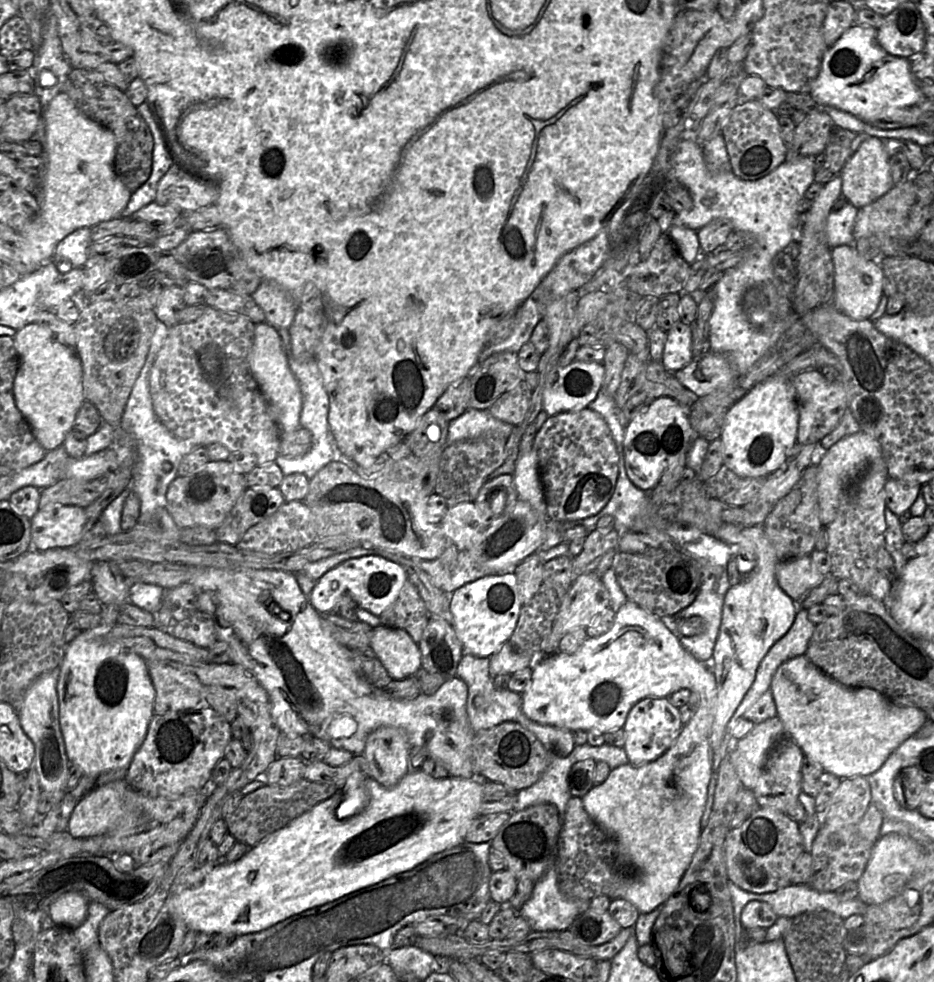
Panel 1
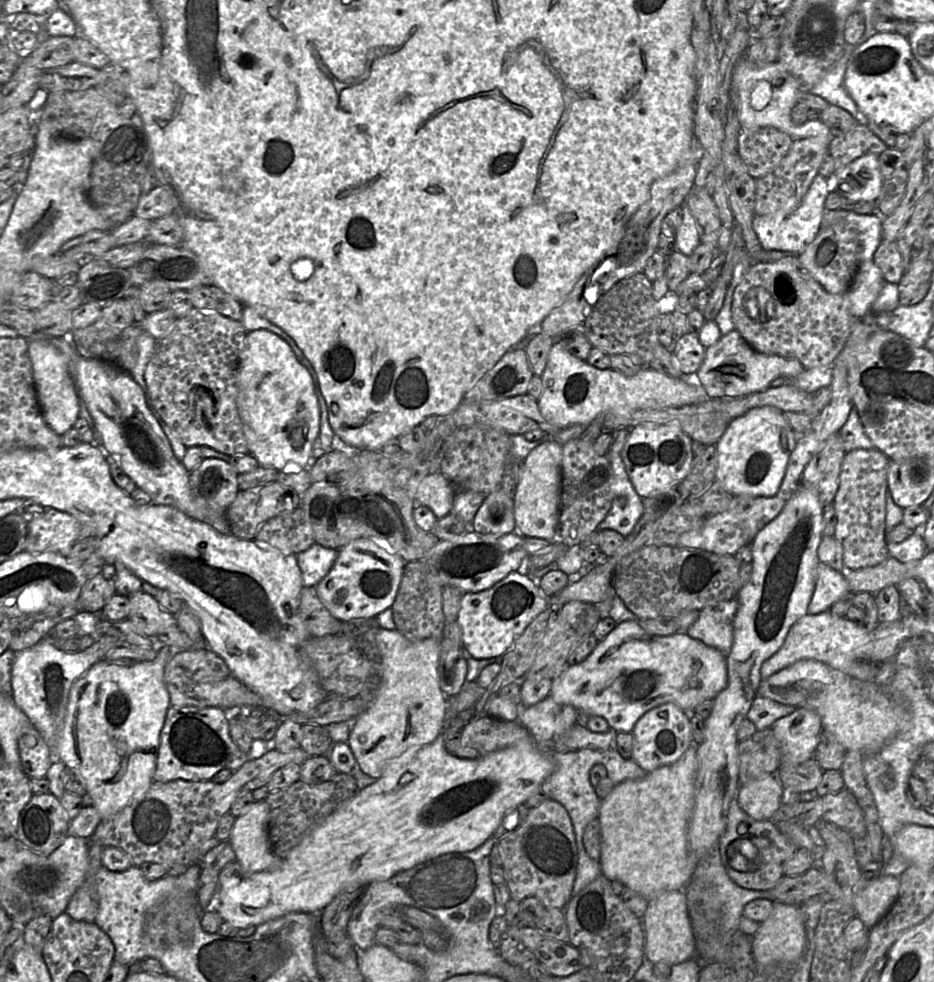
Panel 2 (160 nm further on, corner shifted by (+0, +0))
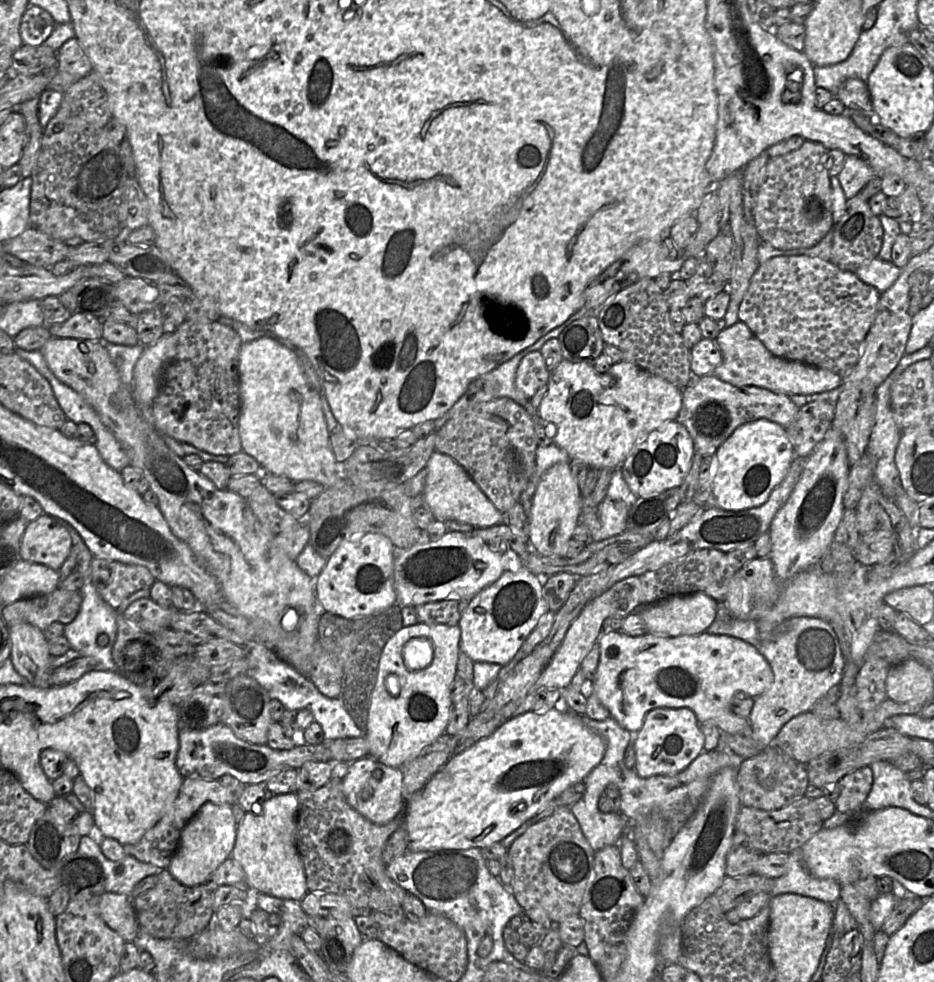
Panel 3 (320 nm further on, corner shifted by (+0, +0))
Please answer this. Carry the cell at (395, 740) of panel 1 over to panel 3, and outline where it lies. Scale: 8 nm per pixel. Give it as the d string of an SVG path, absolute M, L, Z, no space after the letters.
M416 623L410 626L402 627L387 641L380 657L378 674L370 700L367 726L363 732L363 736L365 737L368 744L368 755L371 758L387 766L401 768L404 762L417 755L425 746L430 744L445 732L453 703L451 699L451 685L457 674L457 662L460 653L460 628L458 625L428 625L424 623Z

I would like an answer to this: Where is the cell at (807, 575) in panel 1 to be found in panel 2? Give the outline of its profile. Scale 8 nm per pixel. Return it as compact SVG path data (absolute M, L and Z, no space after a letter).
M819 563L815 589L808 605L809 614L818 614L830 607L849 592L849 584L843 572Z

